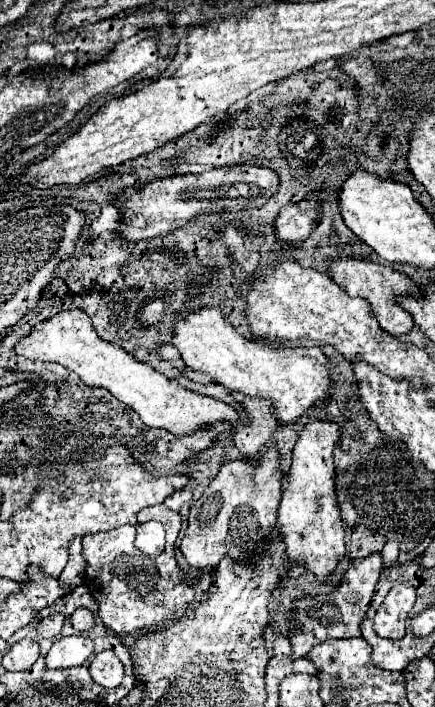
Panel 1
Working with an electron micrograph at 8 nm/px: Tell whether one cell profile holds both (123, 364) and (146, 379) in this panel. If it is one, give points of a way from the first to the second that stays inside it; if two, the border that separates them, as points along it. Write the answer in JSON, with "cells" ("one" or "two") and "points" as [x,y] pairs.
{"cells":"one","points":[[135,369]]}

